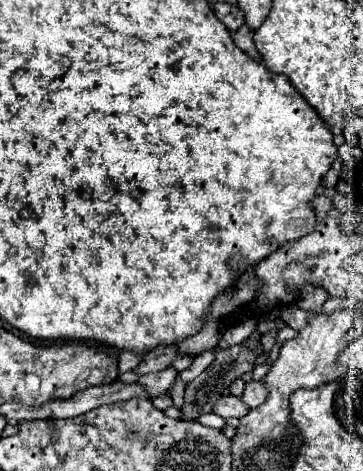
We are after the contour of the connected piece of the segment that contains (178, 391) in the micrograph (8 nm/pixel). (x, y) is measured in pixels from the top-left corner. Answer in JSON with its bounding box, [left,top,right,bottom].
[170,378,186,406]

